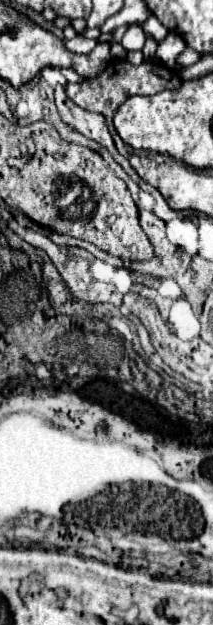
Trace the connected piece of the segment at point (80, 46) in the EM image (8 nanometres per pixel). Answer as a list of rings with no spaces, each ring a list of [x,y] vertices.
[[[76,35],[74,39],[64,39],[64,45],[66,45],[66,49],[70,49],[72,53],[90,53],[94,47],[96,47],[96,39],[86,39],[86,37],[82,37],[82,35]]]

